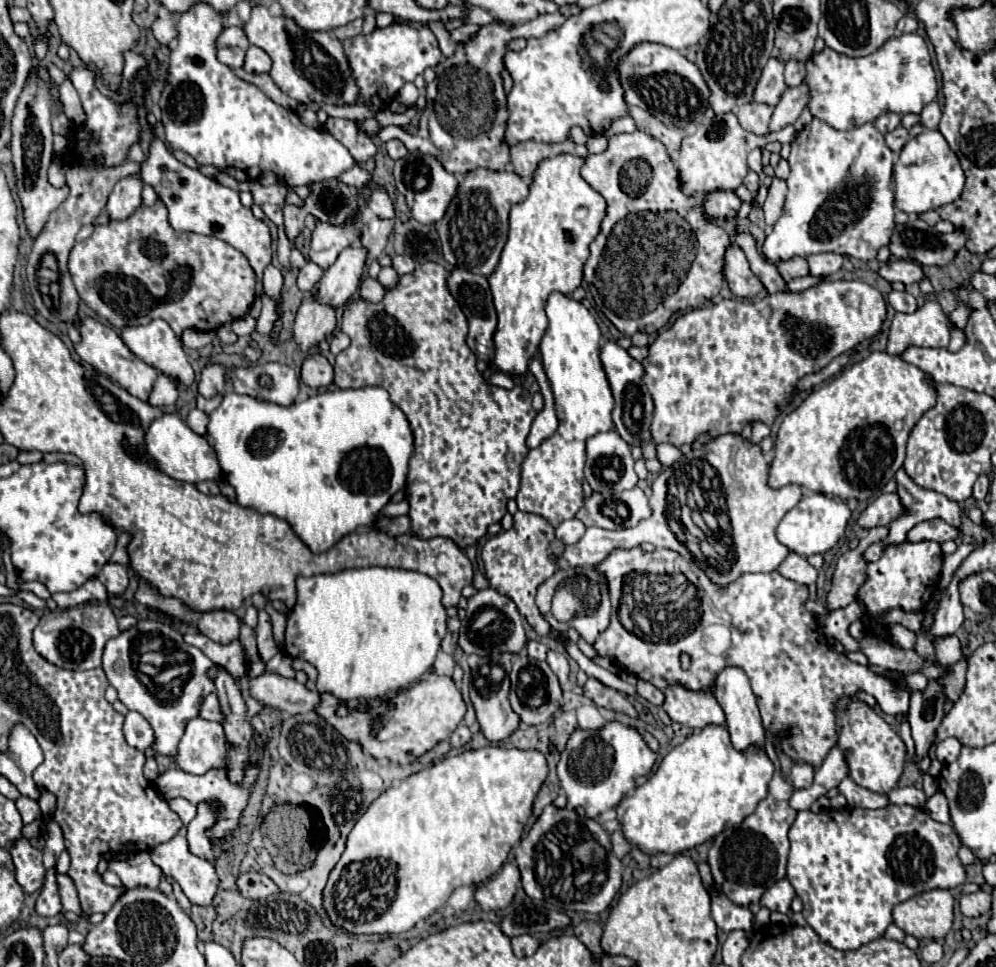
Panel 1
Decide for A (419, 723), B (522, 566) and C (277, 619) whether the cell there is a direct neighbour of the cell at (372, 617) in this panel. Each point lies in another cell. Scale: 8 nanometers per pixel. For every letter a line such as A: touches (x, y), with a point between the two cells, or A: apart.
A: touches (403, 688)
B: apart
C: touches (284, 632)

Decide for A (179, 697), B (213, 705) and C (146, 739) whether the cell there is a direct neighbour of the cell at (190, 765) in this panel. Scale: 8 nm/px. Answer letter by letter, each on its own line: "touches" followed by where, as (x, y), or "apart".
A: touches (183, 734)
B: touches (208, 719)
C: apart

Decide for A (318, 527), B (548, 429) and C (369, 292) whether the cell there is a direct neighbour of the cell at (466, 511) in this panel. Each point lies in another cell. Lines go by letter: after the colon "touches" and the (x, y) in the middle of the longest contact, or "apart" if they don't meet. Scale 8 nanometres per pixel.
A: touches (402, 412)
B: touches (528, 432)
C: touches (370, 301)

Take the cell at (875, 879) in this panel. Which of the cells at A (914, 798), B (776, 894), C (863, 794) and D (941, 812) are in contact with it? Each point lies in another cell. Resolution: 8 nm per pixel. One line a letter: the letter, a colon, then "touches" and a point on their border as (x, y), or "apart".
A: touches (906, 804)
B: touches (791, 885)
C: touches (869, 808)
D: touches (933, 818)

